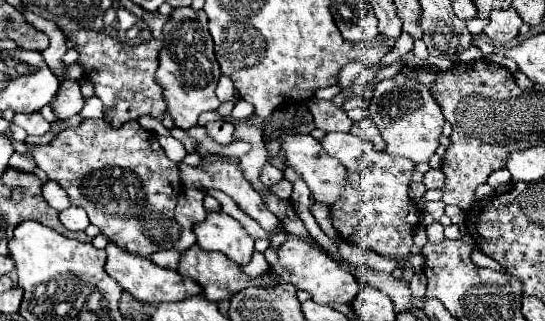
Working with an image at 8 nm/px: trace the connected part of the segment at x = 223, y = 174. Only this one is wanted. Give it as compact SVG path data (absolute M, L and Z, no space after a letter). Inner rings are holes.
M203 159L203 165L199 165L199 167L179 165L179 173L181 173L181 181L183 181L185 187L219 189L219 191L227 193L229 197L233 197L235 203L237 203L251 219L255 219L265 231L271 231L271 229L277 227L279 219L267 209L267 205L263 203L263 199L259 197L259 193L257 193L257 191L251 187L251 183L245 179L243 169L241 169L239 163L231 163L231 161L227 161L227 159L217 159L217 161L207 161L207 159Z

